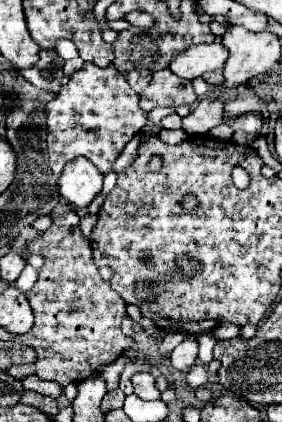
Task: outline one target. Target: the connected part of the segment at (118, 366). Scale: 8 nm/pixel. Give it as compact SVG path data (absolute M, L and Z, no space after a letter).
M118 357L116 361L112 361L112 365L108 363L108 365L104 365L104 369L100 371L100 375L106 379L108 391L114 391L114 389L118 387L118 377L120 377L120 373L124 371L124 365L126 365L126 363L128 363L128 359Z

